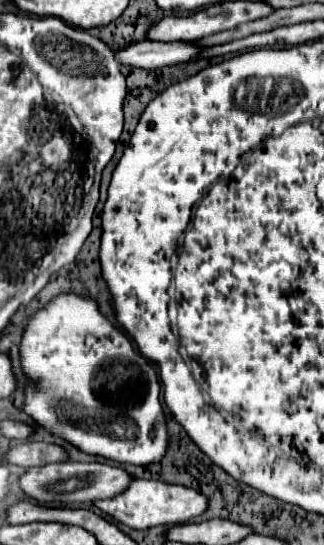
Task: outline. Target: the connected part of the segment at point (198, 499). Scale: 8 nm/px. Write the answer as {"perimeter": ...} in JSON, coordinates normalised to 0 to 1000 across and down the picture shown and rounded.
{"perimeter":[[[407,879],[383,905],[364,905],[346,916],[284,919],[284,927],[296,927],[315,941],[340,945],[346,952],[383,960],[389,967],[457,971],[457,967],[481,967],[481,963],[543,963],[543,960],[593,956],[636,938],[642,916],[623,905],[611,905],[599,897],[580,897],[580,894],[519,890],[519,886],[500,886],[500,883]]]}

